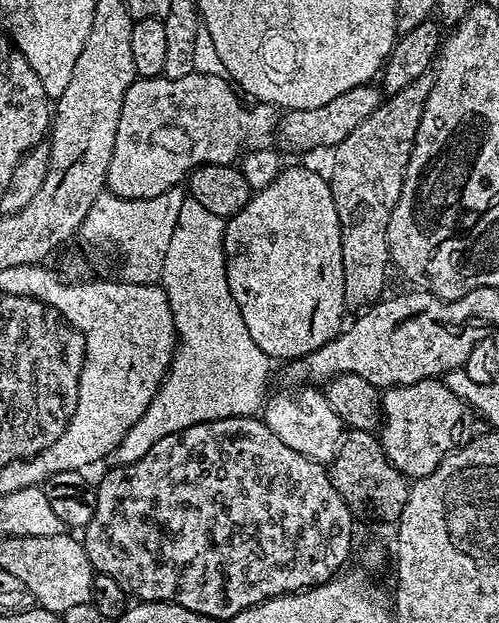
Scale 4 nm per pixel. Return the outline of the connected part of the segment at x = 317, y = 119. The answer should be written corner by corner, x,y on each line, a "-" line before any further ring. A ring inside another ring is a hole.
370,83
351,87
351,91
343,91
343,95
331,99
331,103
323,103
323,107
290,109
284,112
277,122
275,134
276,140
281,140
280,148
282,150
326,149
329,151
339,143
343,143
343,139
347,139
347,135
351,135
351,131
355,131
355,127
359,127
359,123
363,123
363,119
367,119
371,111
380,107
383,93
378,86
378,90
375,86
376,84

